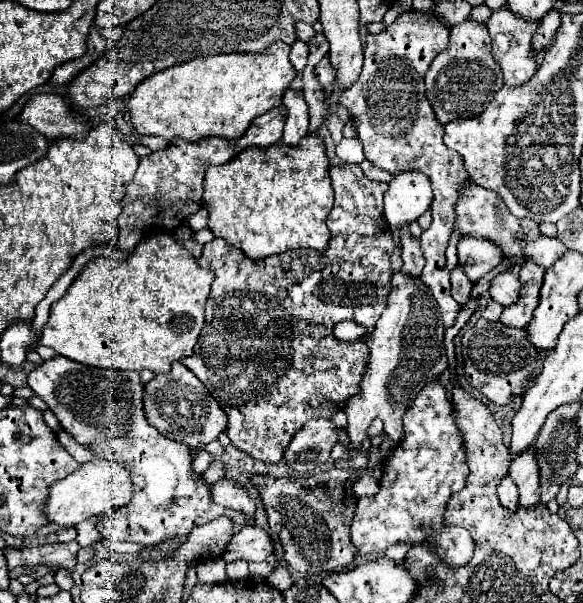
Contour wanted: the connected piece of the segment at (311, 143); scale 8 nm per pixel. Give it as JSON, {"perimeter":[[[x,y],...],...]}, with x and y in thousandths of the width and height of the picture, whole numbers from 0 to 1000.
{"perimeter":[[[527,222],[513,242],[475,235],[461,245],[420,245],[396,269],[358,275],[345,338],[358,352],[362,385],[434,431],[503,411],[561,415],[568,388],[557,365],[571,345],[571,308],[554,229]]]}

